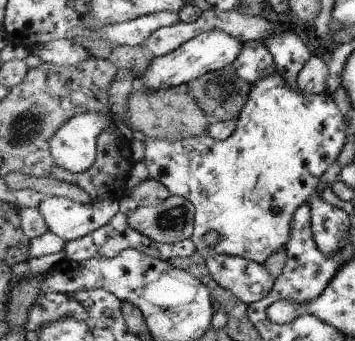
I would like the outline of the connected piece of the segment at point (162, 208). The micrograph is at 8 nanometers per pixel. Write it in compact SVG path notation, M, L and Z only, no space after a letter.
M171 195L155 206L138 206L126 213L128 225L156 243L173 244L190 239L195 207L183 197Z

